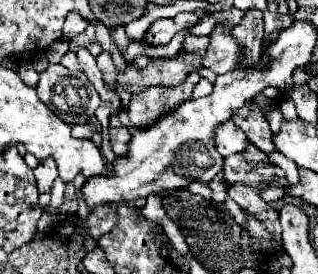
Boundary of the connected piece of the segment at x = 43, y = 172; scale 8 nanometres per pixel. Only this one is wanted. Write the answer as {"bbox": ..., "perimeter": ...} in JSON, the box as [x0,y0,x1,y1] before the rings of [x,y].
{"bbox":[34,158,58,194],"perimeter":[[[46,158],[46,162],[40,162],[40,166],[34,170],[34,176],[36,176],[36,182],[38,182],[40,194],[50,192],[54,180],[58,178],[58,168],[56,168],[54,160]]]}

